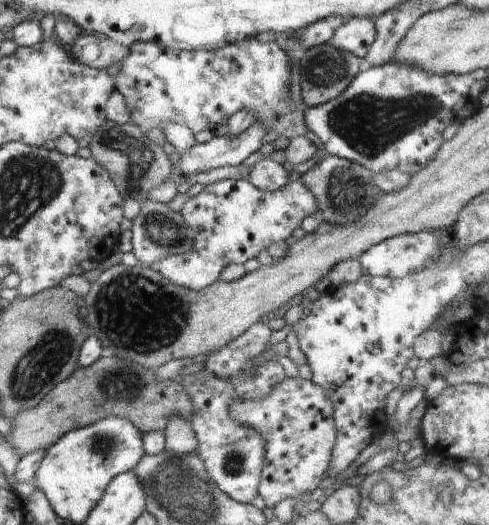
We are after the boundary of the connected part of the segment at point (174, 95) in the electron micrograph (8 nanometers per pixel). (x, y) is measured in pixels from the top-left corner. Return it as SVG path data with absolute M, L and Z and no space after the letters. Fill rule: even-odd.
M256 37L211 51L177 50L138 40L129 47L129 54L121 60L121 69L114 79L116 89L125 99L131 122L145 133L153 128L163 130L169 122L187 126L194 134L202 129L213 131L216 124L226 124L233 113L249 110L255 114L256 120L267 126L267 130L277 132L278 136L312 137L304 117L307 108L304 104L294 102L290 96L289 62L285 51L275 41L262 42Z

